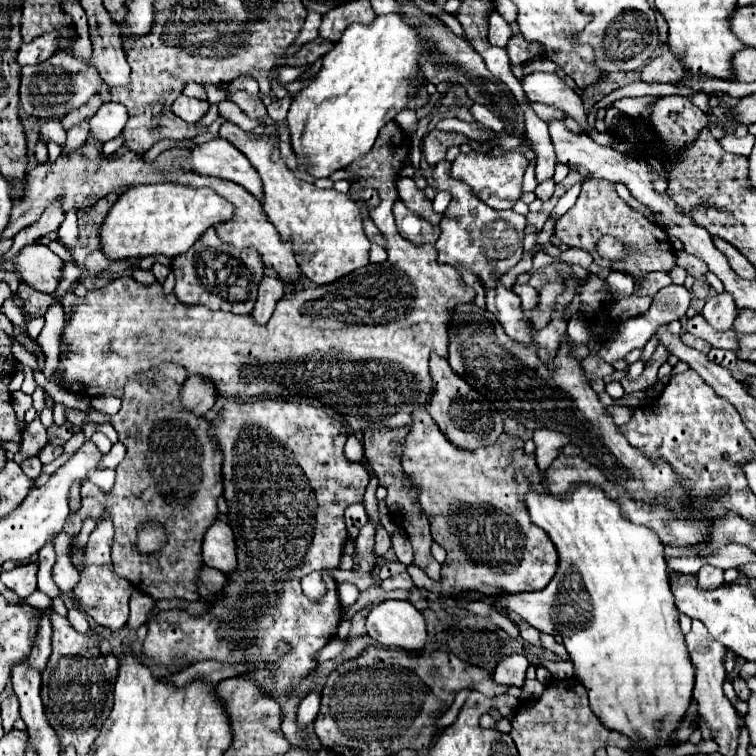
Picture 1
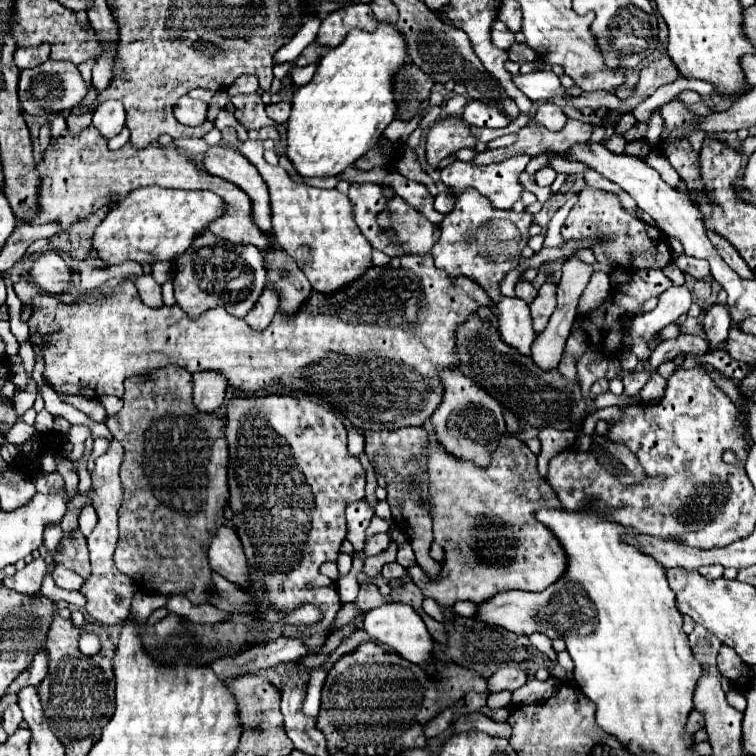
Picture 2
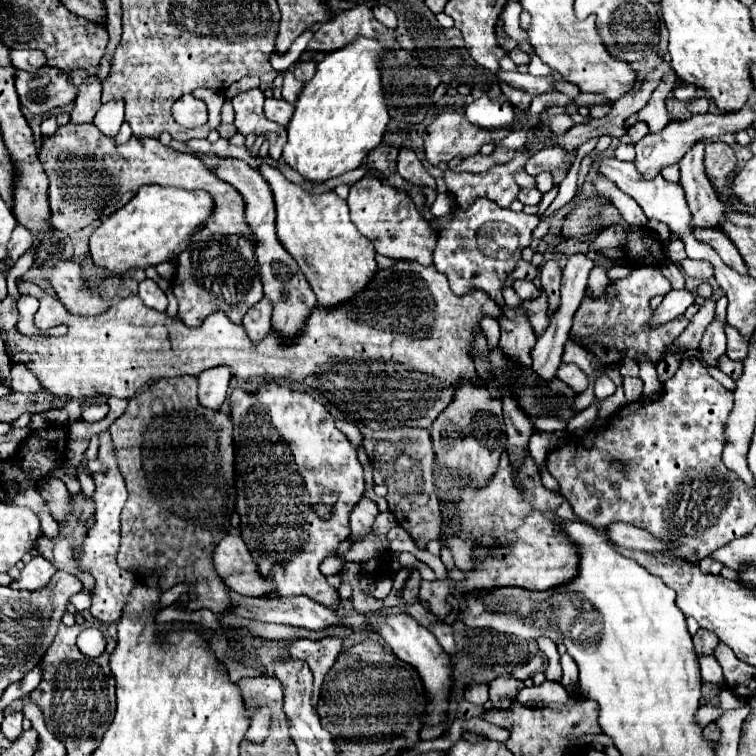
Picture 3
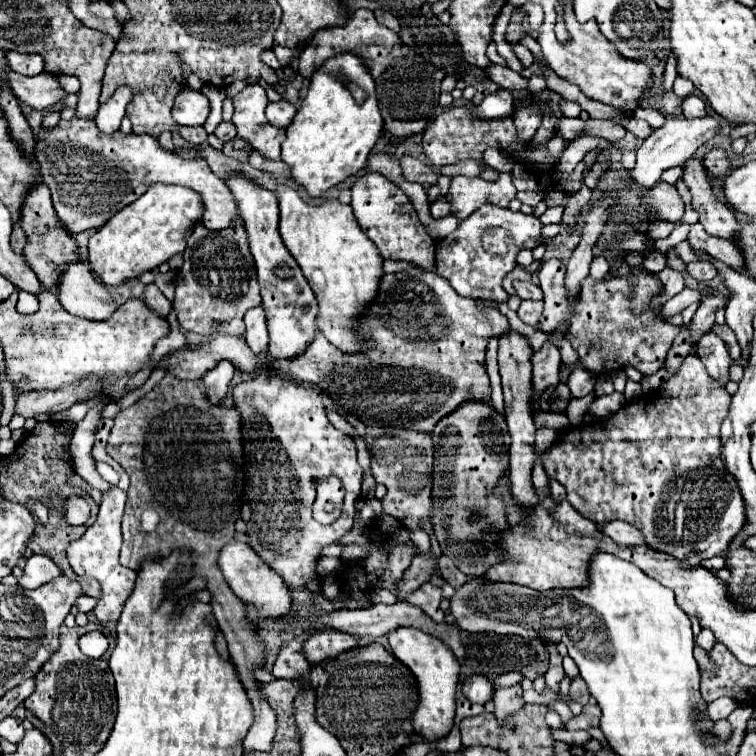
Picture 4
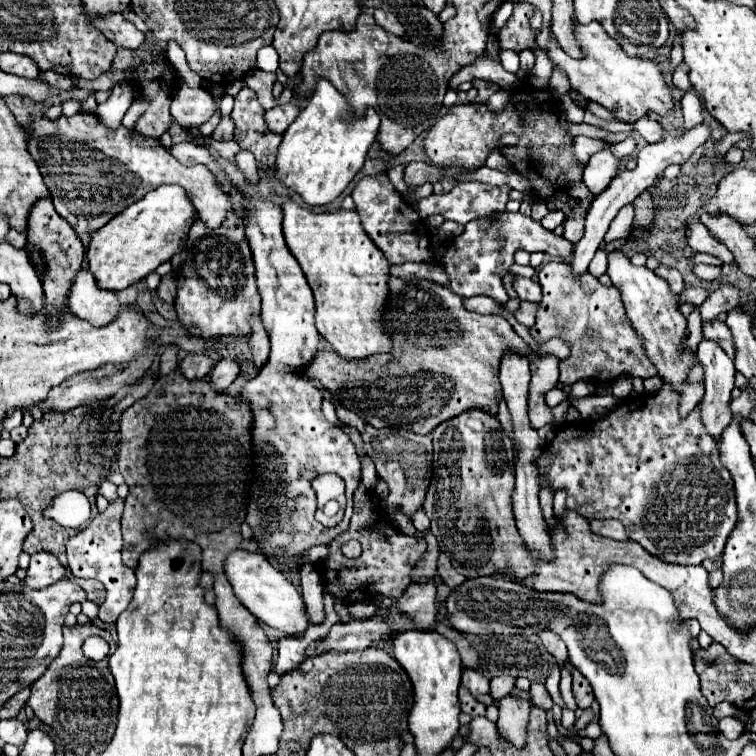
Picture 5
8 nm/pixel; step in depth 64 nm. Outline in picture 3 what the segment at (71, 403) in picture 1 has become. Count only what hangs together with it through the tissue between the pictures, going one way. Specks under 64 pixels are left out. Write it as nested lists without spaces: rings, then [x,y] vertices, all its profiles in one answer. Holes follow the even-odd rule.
[[[84,404],[82,406],[82,420],[86,422],[100,422],[106,418],[106,414],[108,414],[106,404]]]

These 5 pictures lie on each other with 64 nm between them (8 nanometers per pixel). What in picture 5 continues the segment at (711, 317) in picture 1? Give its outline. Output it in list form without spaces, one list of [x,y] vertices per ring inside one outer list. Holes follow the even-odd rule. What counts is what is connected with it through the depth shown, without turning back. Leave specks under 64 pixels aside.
[[[702,340],[698,344],[696,356],[700,364],[704,366],[704,404],[702,404],[702,416],[708,432],[720,440],[720,432],[724,430],[724,424],[728,424],[728,404],[730,404],[730,392],[734,388],[734,362],[728,358],[728,354],[718,346],[714,340]]]

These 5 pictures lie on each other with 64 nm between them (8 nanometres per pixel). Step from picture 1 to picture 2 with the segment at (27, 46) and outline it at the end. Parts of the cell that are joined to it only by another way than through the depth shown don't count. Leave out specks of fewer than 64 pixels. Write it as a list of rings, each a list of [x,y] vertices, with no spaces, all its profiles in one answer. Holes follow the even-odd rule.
[[[40,44],[40,46],[28,46],[28,48],[18,48],[14,54],[16,66],[18,68],[36,68],[40,64],[44,64],[44,60],[48,60],[50,56],[50,44]]]

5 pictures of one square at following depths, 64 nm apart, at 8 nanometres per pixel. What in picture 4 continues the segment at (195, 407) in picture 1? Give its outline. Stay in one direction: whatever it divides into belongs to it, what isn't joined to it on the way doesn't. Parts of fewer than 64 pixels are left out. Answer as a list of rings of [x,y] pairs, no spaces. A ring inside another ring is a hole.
[[[220,362],[216,368],[208,370],[202,376],[202,382],[206,388],[206,398],[212,406],[218,406],[222,402],[222,396],[226,396],[232,374],[234,374],[234,366],[228,362]]]

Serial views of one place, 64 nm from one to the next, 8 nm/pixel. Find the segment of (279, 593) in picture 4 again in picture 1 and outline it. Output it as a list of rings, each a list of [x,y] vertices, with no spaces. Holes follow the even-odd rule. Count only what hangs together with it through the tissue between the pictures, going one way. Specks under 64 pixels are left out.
[[[214,520],[202,540],[202,560],[206,566],[222,570],[224,574],[236,568],[236,546],[228,524]]]

